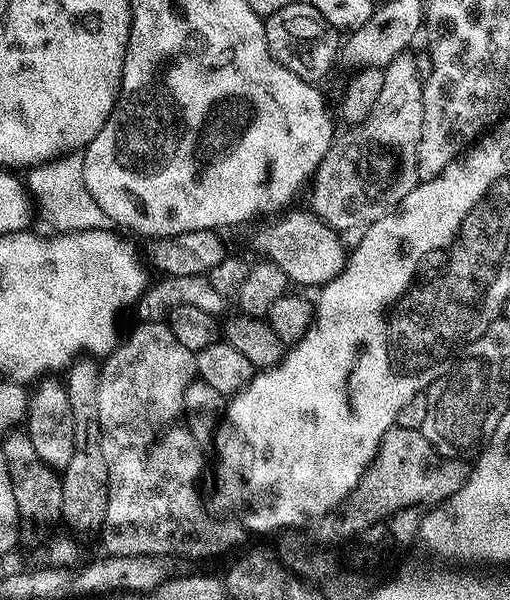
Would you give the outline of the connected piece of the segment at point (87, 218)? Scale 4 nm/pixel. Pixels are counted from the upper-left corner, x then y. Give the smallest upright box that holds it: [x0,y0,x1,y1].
[25,153,113,231]

